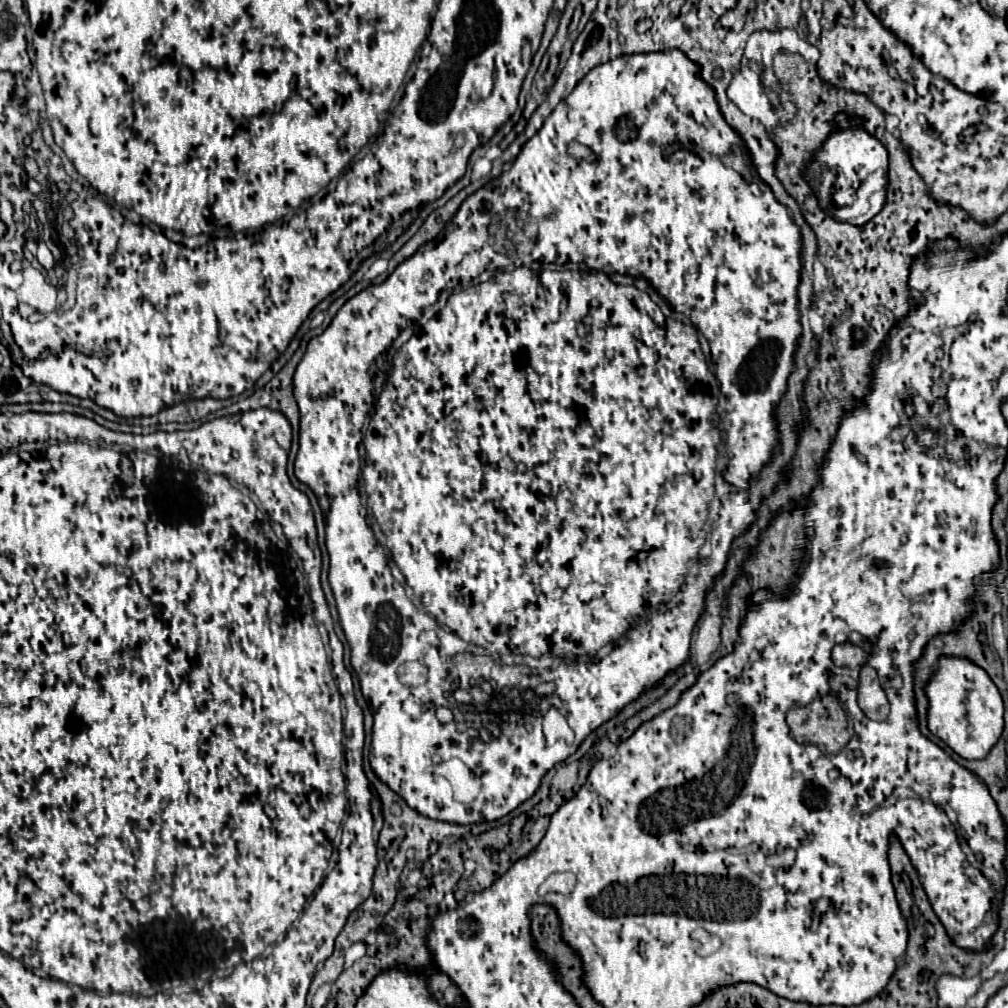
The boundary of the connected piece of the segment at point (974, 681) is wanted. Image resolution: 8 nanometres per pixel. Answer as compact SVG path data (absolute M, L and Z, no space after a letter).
M940 656L924 692L928 698L926 722L930 732L944 740L958 756L966 760L980 760L998 742L1004 728L1004 704L998 688L984 668L968 658Z

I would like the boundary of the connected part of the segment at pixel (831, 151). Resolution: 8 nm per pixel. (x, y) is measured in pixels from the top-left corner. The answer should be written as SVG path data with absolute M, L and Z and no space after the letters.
M846 114L836 116L838 130L834 130L828 140L824 142L822 150L816 154L816 162L826 164L828 168L836 168L836 190L834 190L834 206L846 206L856 200L856 188L864 178L874 170L886 170L888 164L888 152L886 148L872 138L858 120L848 120Z

